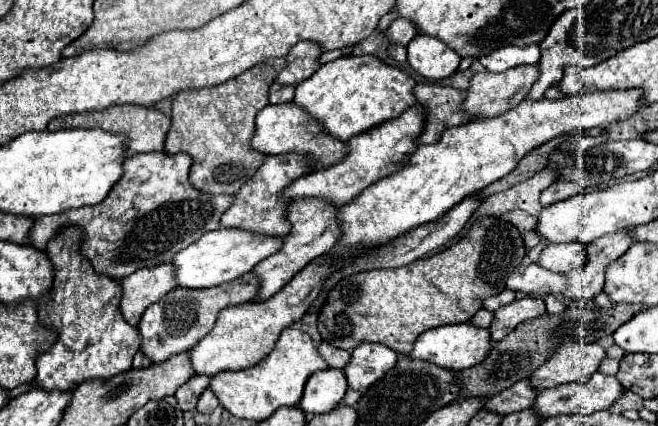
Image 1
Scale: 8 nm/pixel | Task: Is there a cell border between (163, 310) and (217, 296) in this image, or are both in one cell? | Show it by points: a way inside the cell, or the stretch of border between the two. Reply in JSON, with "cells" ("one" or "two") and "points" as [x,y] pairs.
{"cells":"one","points":[[191,305]]}

